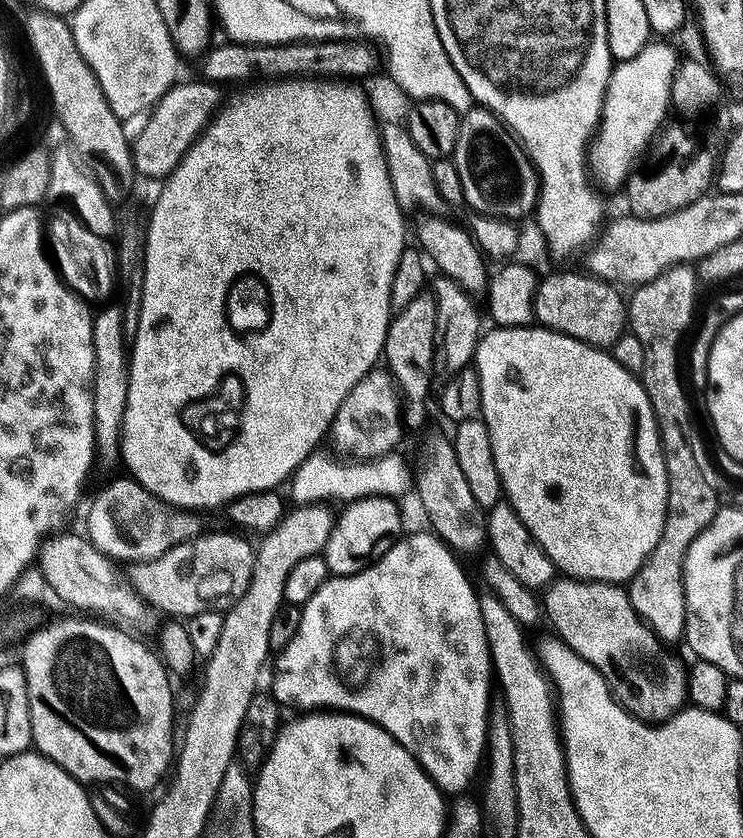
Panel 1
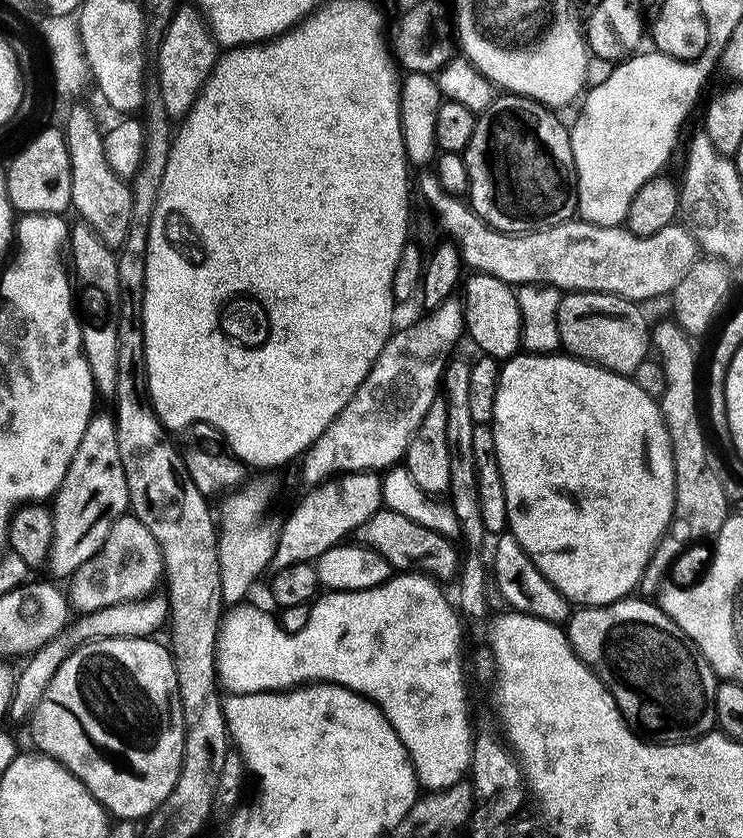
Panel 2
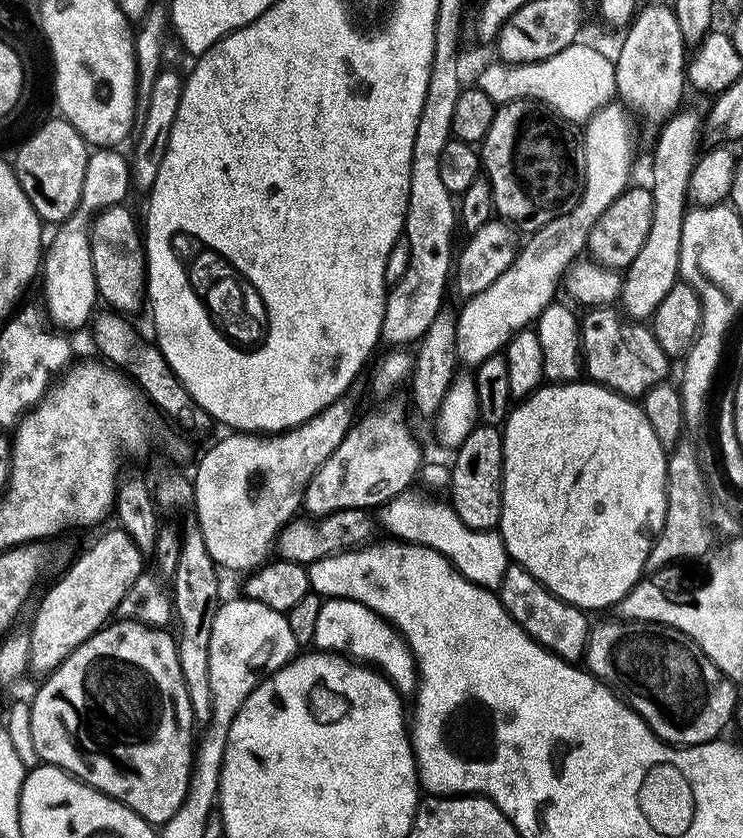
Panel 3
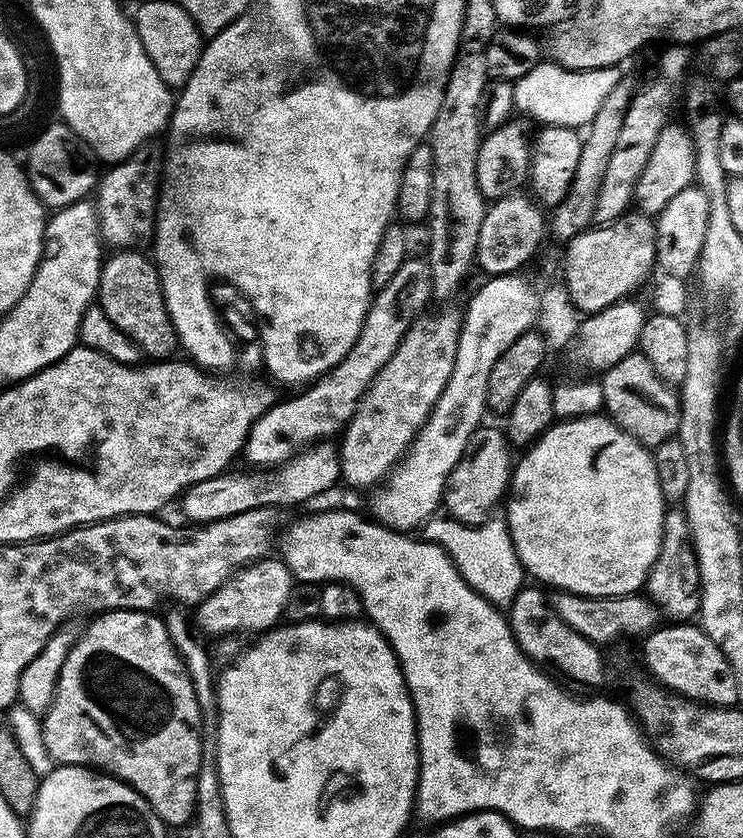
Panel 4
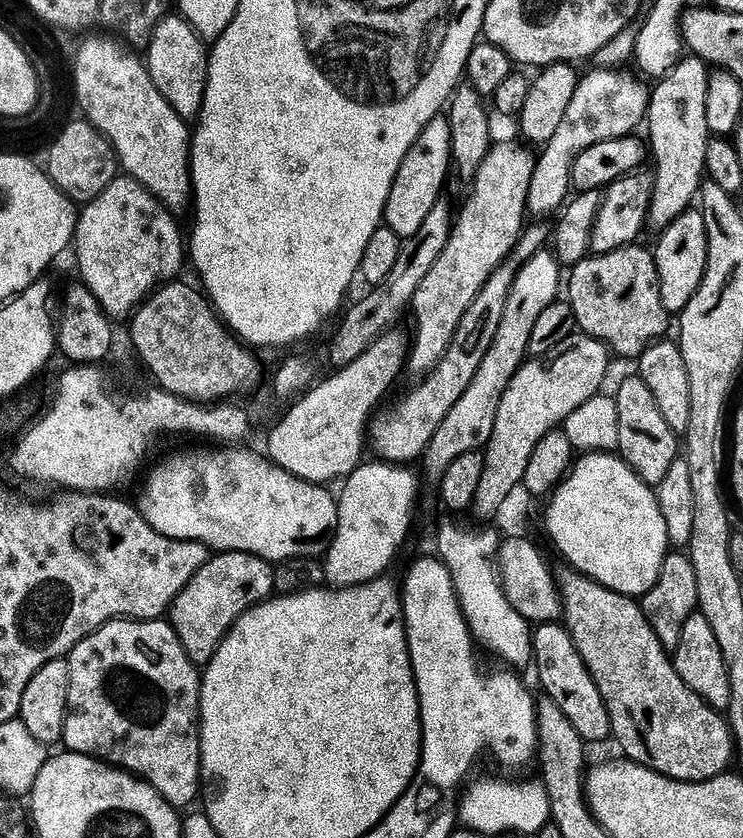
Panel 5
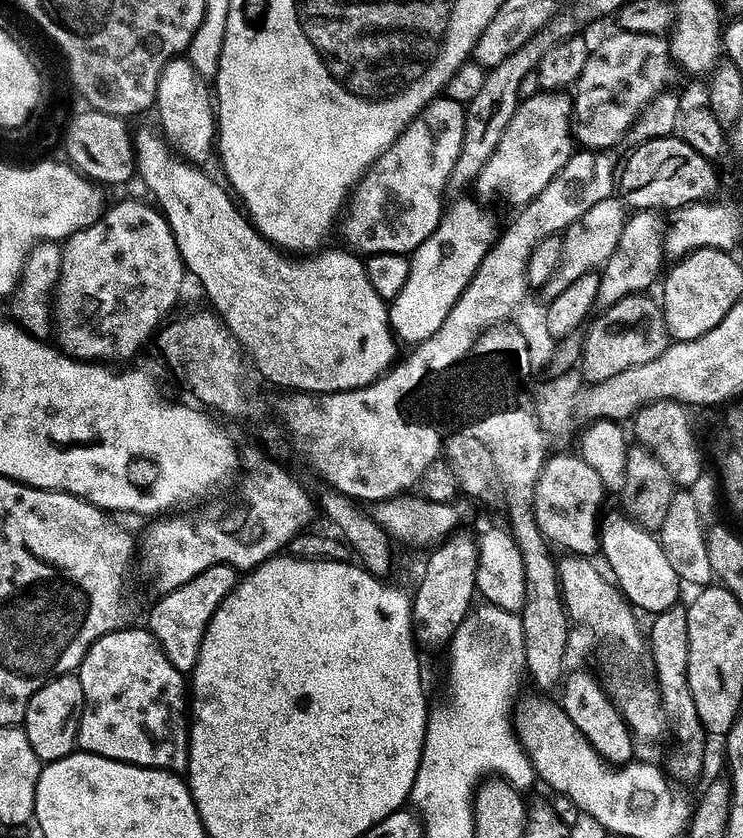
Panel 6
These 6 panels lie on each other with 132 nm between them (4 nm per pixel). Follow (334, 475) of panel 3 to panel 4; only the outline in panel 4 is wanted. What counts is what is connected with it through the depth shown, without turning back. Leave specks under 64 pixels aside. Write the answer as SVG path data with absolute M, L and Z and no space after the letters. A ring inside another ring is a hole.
M444 306L441 312L425 314L412 325L398 354L386 362L386 370L370 386L362 398L354 418L343 433L340 448L340 471L349 489L375 489L384 483L396 465L408 454L416 435L432 416L458 358L458 342L464 329L464 315L456 306Z

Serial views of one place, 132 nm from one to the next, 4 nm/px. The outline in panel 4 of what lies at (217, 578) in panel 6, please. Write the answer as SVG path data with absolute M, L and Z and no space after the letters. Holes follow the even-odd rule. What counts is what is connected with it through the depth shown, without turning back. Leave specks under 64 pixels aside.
M265 558L258 561L257 564L251 564L249 568L244 568L241 572L237 572L214 594L210 594L210 598L206 598L195 609L194 619L199 631L205 637L232 636L235 632L256 632L255 634L271 632L273 628L277 627L285 619L293 591L294 577L283 559Z

